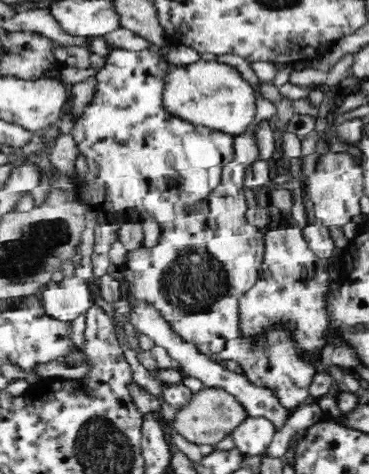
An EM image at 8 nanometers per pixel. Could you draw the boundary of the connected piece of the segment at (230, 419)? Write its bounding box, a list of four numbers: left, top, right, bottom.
[174,387,249,447]

